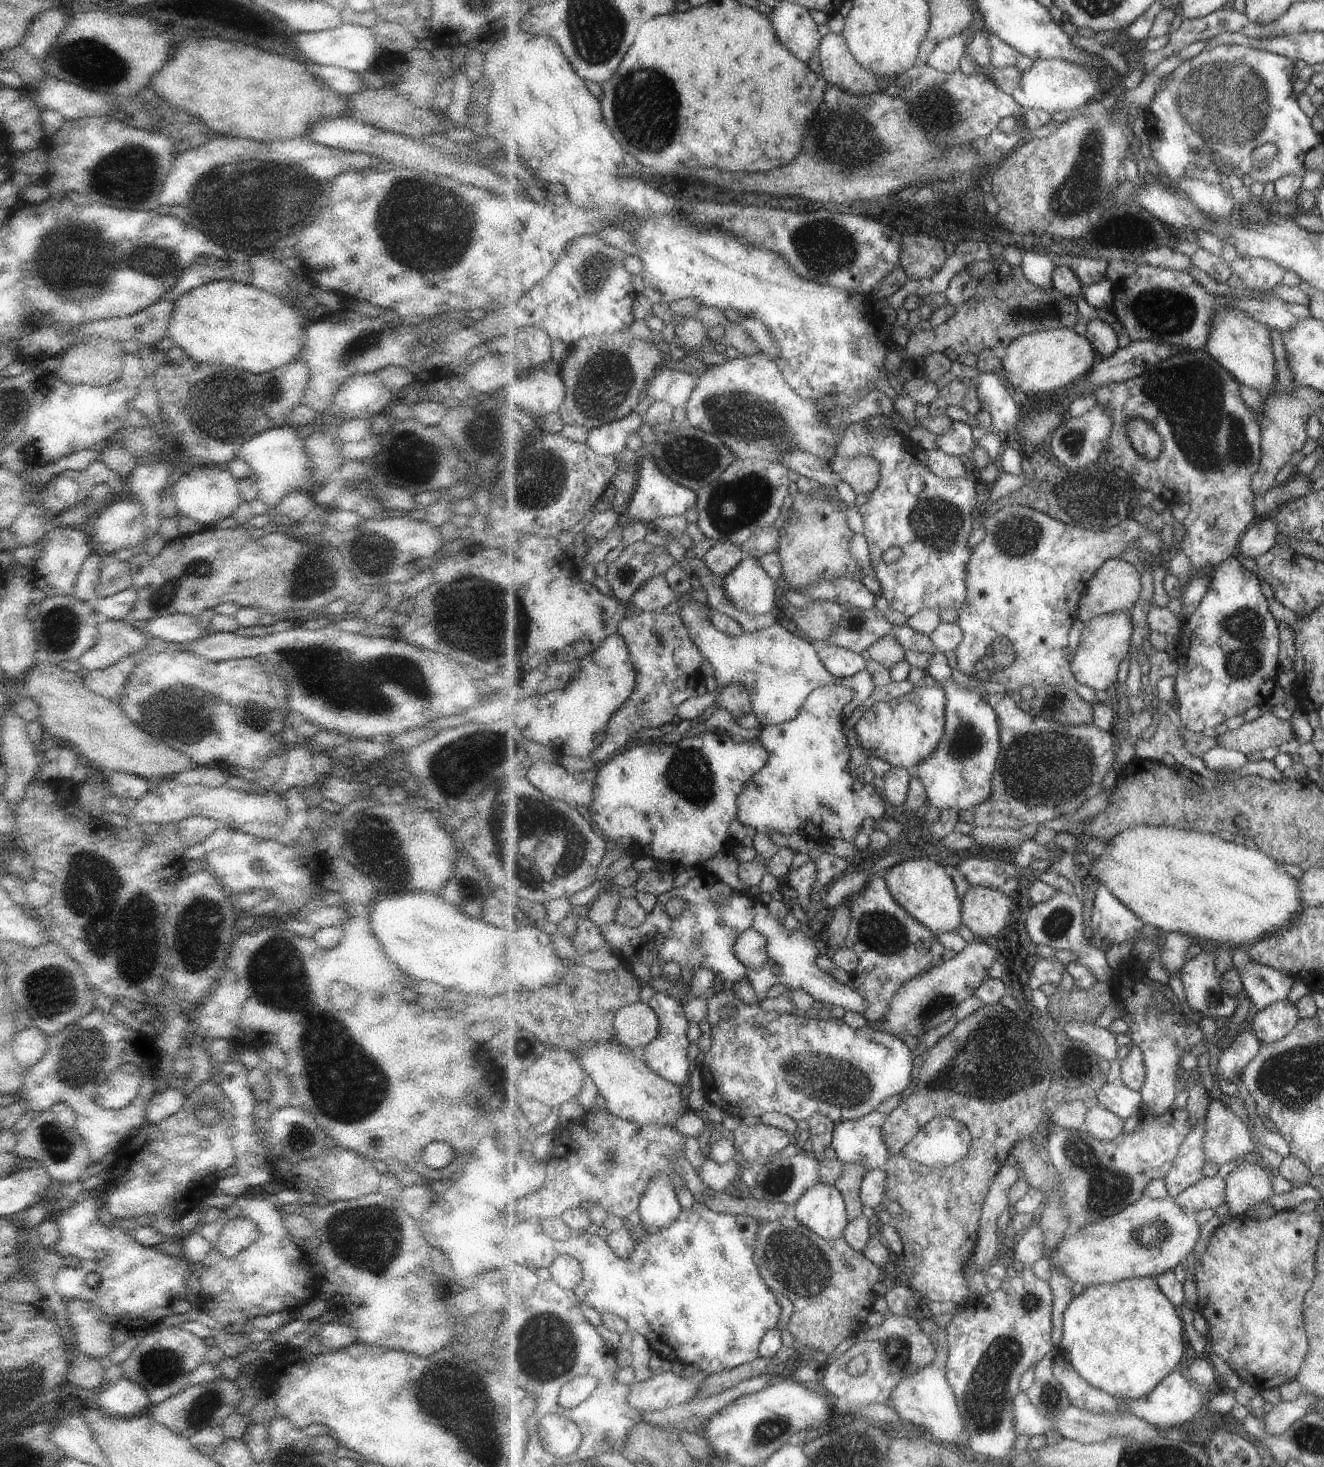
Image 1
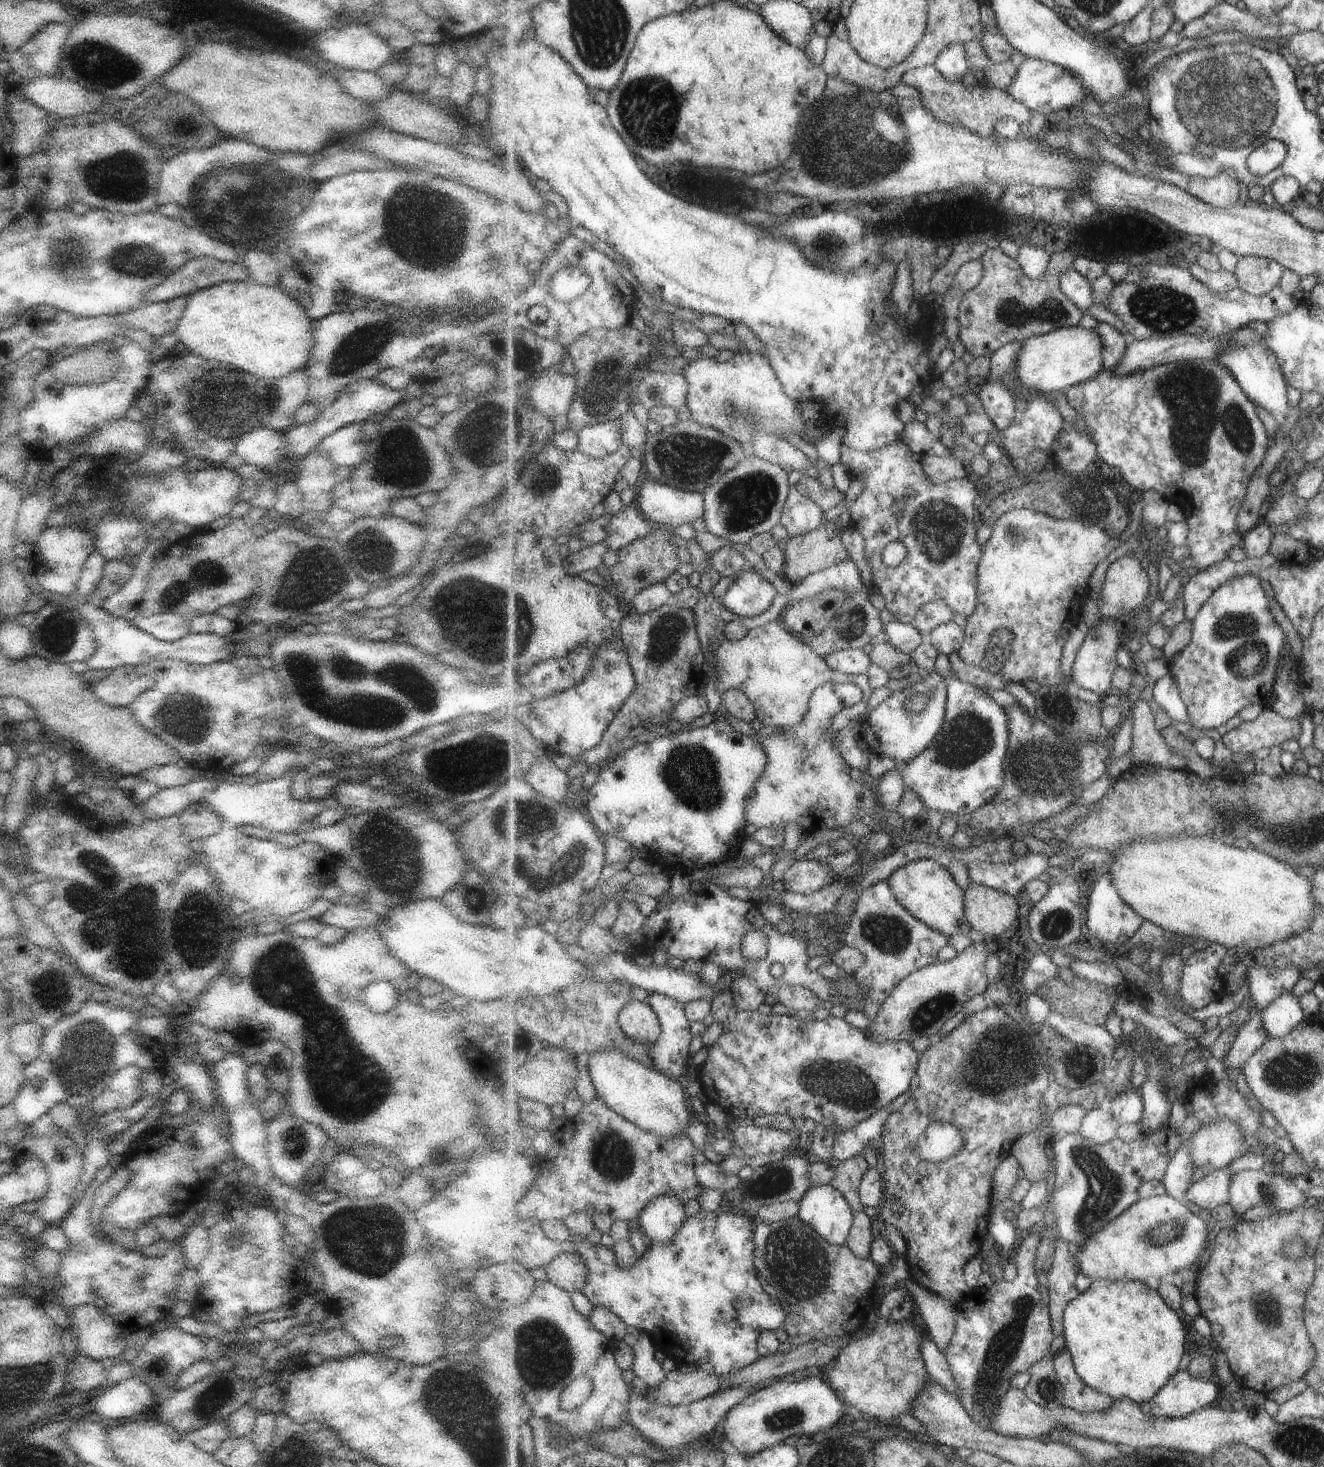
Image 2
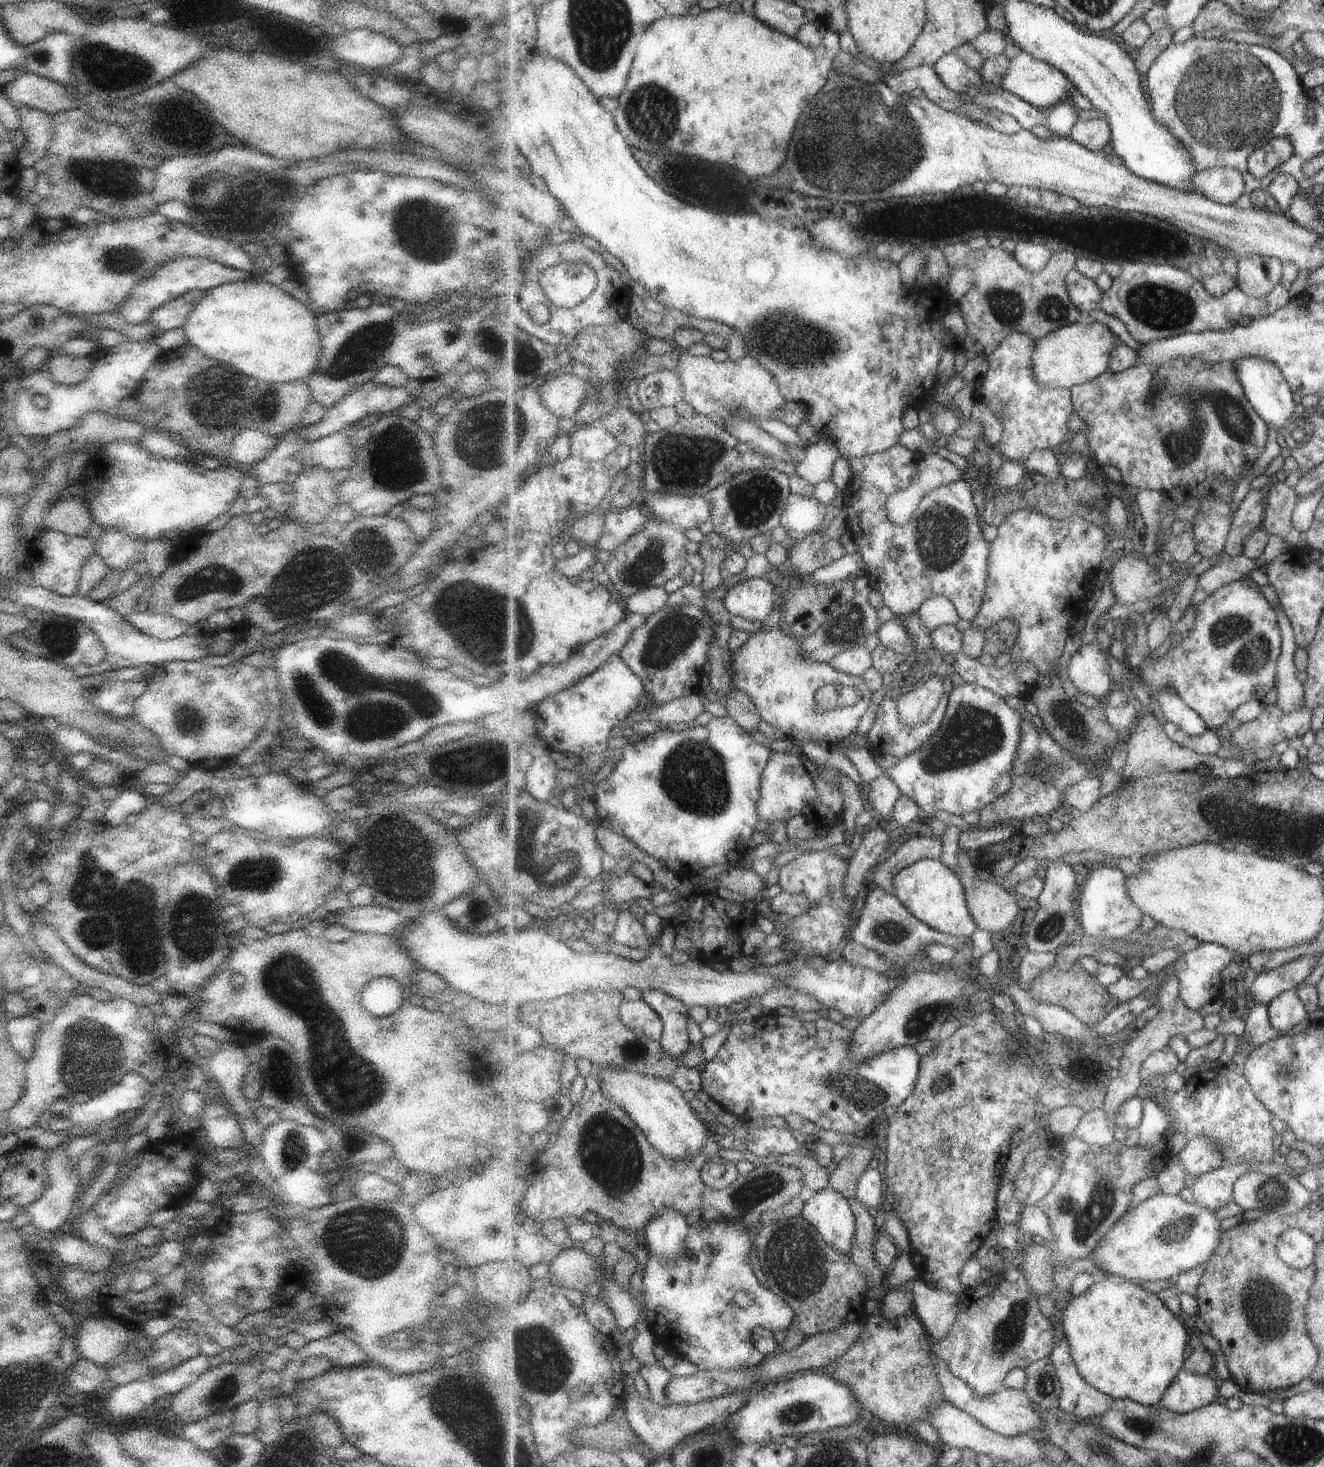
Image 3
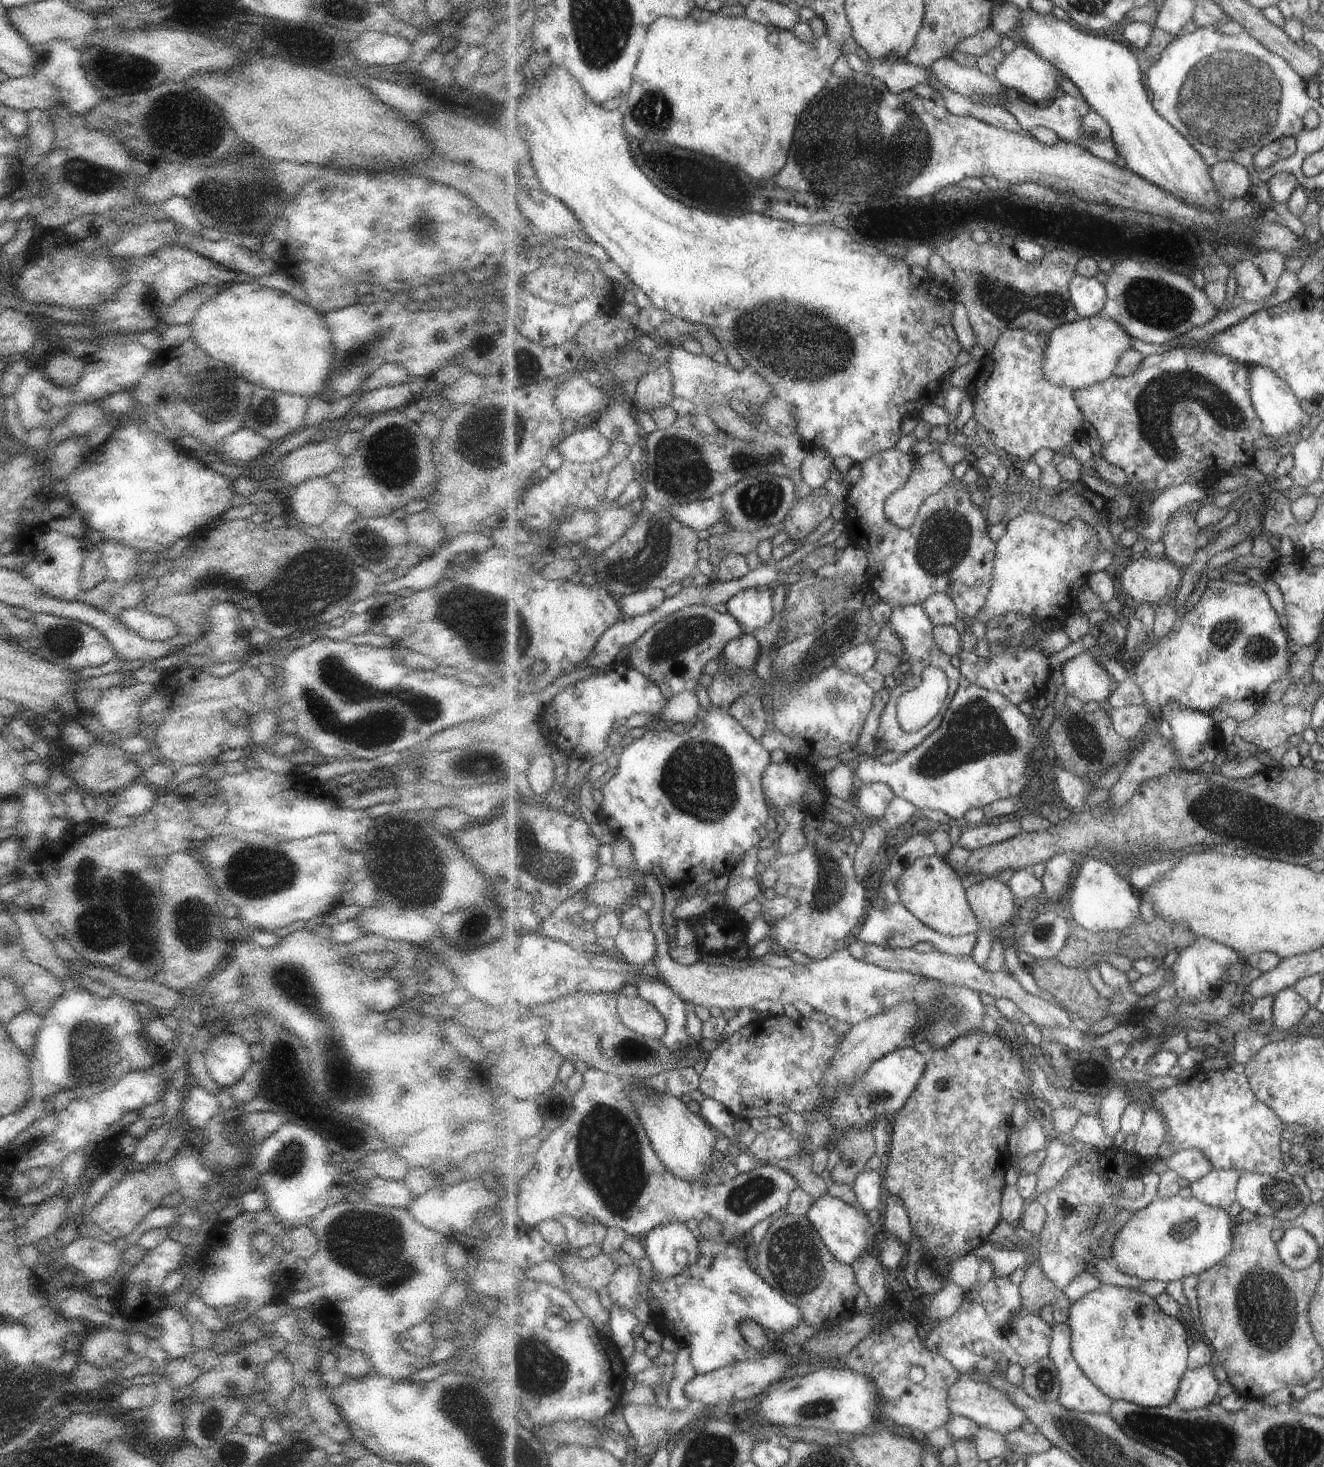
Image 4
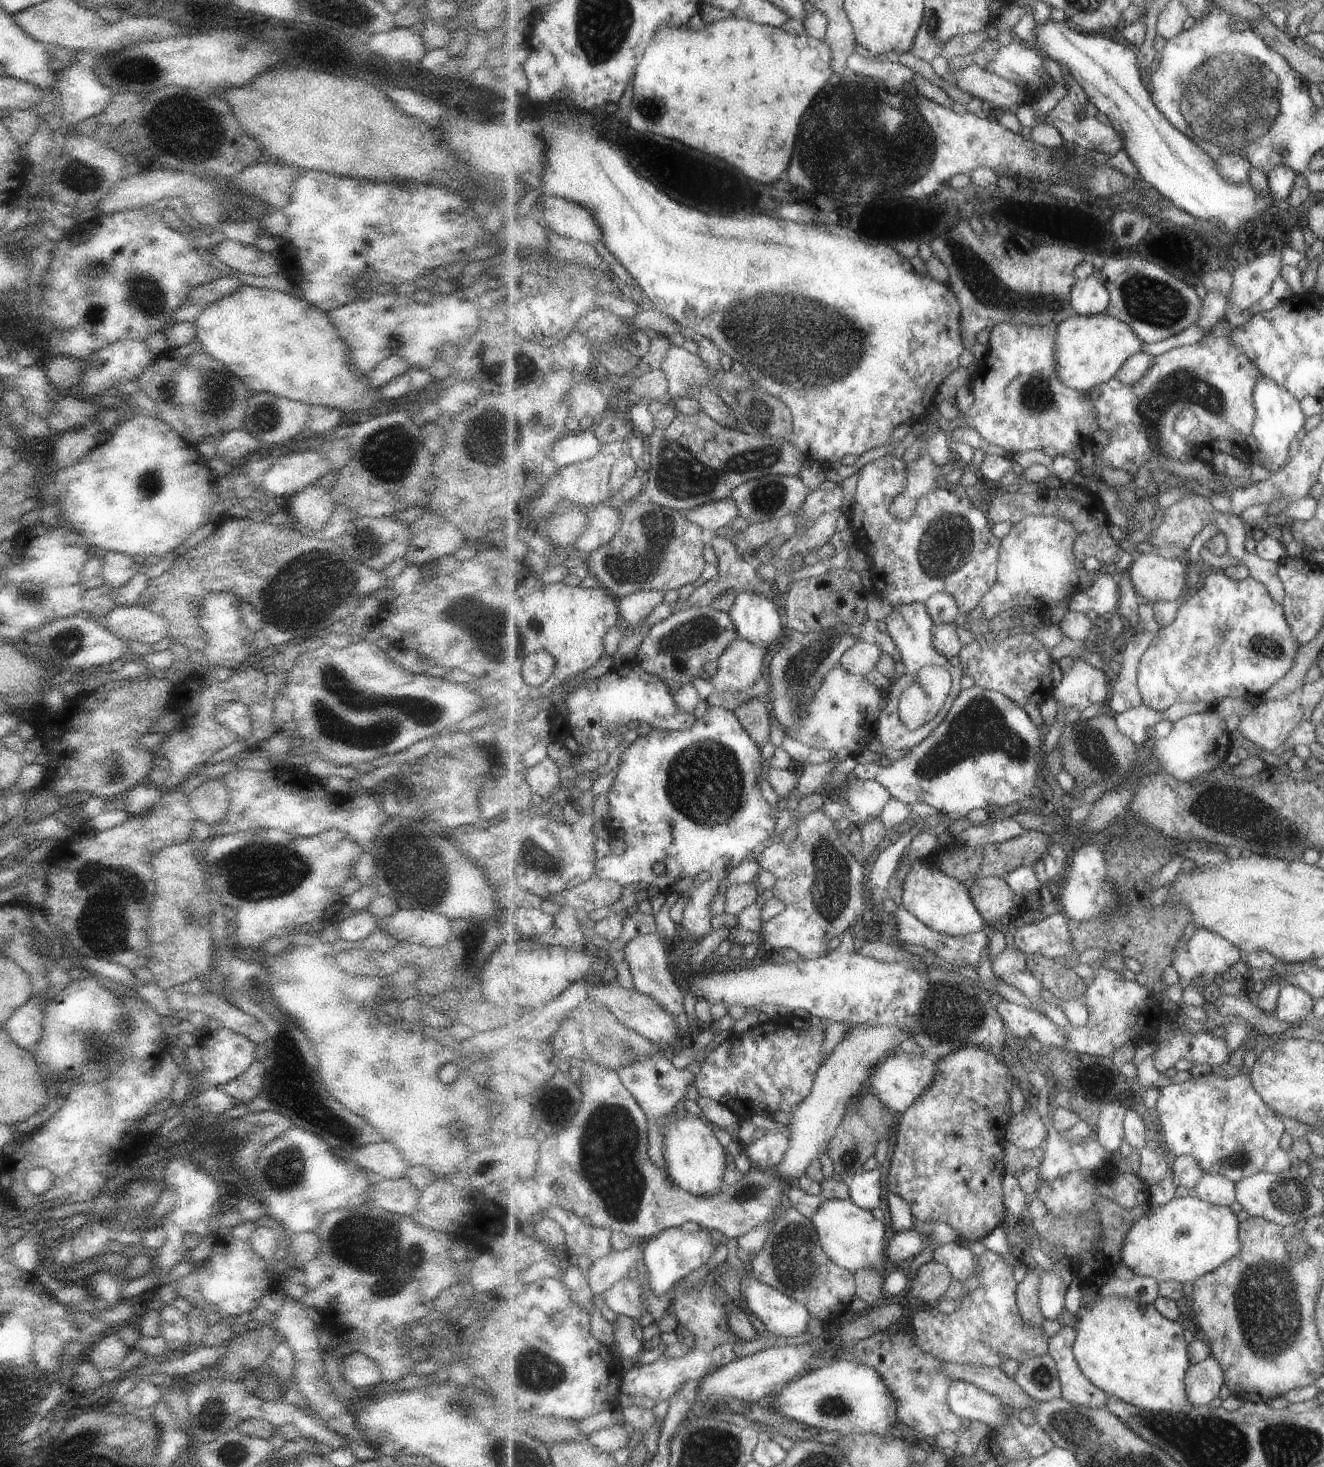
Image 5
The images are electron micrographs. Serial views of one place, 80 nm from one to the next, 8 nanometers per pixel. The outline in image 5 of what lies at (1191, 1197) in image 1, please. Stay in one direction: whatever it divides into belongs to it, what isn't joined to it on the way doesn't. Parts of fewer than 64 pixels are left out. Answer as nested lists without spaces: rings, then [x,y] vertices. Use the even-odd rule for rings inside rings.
[[[1206,1174],[1193,1188],[1193,1194],[1210,1204],[1229,1207],[1236,1202],[1236,1184],[1227,1176]]]

